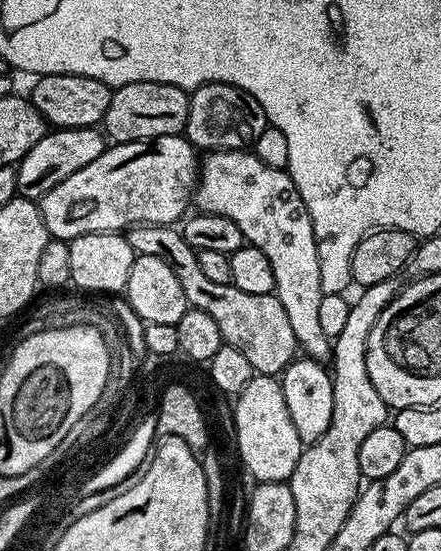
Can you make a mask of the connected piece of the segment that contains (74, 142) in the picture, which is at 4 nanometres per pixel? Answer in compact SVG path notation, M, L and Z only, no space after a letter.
M92 126L70 130L50 129L41 137L39 144L35 144L35 148L31 148L31 152L27 152L16 163L18 195L40 200L44 194L51 192L51 188L55 188L55 184L79 172L79 168L87 168L87 164L91 164L91 160L95 160L95 156L99 156L106 148L106 135Z

